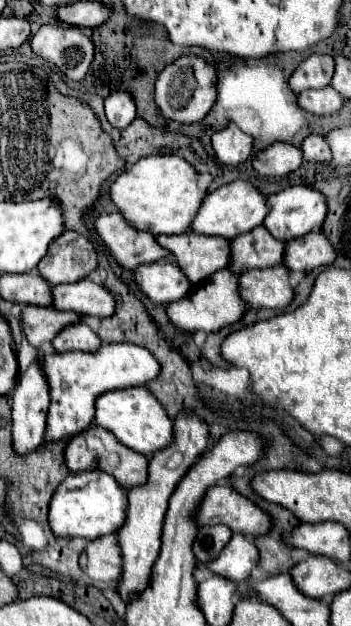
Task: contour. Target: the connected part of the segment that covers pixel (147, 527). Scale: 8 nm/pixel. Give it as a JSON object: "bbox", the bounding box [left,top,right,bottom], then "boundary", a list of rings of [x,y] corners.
{"bbox":[117,413,209,603],"boundary":[[[179,413],[175,419],[175,441],[167,445],[165,449],[157,451],[153,459],[149,461],[149,477],[143,485],[127,491],[127,515],[125,523],[117,531],[117,545],[121,549],[121,561],[123,561],[123,573],[117,585],[117,593],[121,595],[123,603],[129,603],[135,595],[139,595],[149,585],[151,567],[159,555],[161,547],[161,527],[167,513],[169,497],[173,495],[177,483],[185,477],[185,473],[197,463],[197,459],[207,451],[209,447],[209,431],[207,425],[197,419],[195,415]]]}

